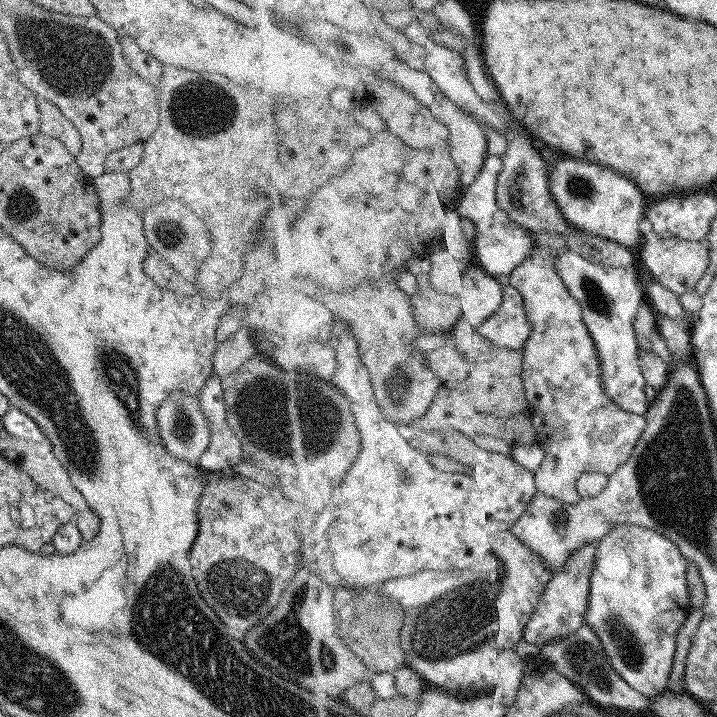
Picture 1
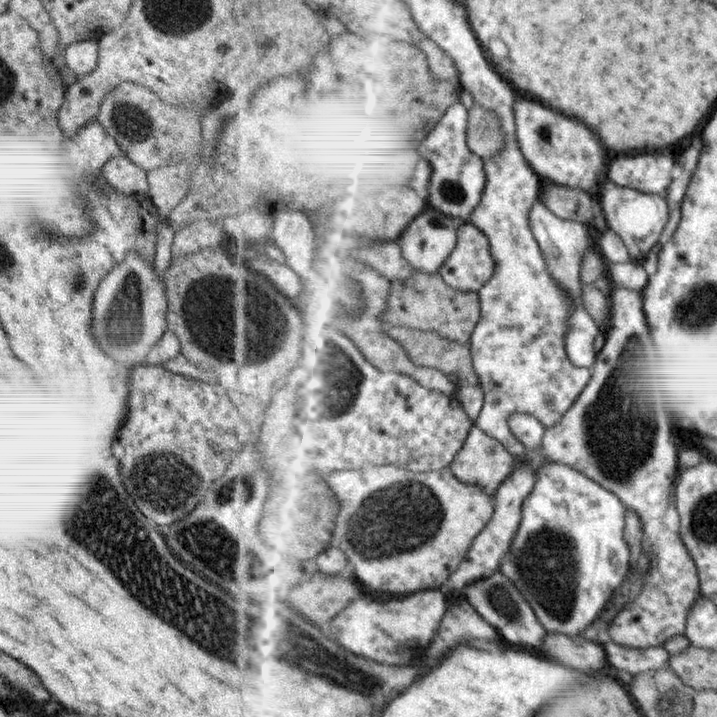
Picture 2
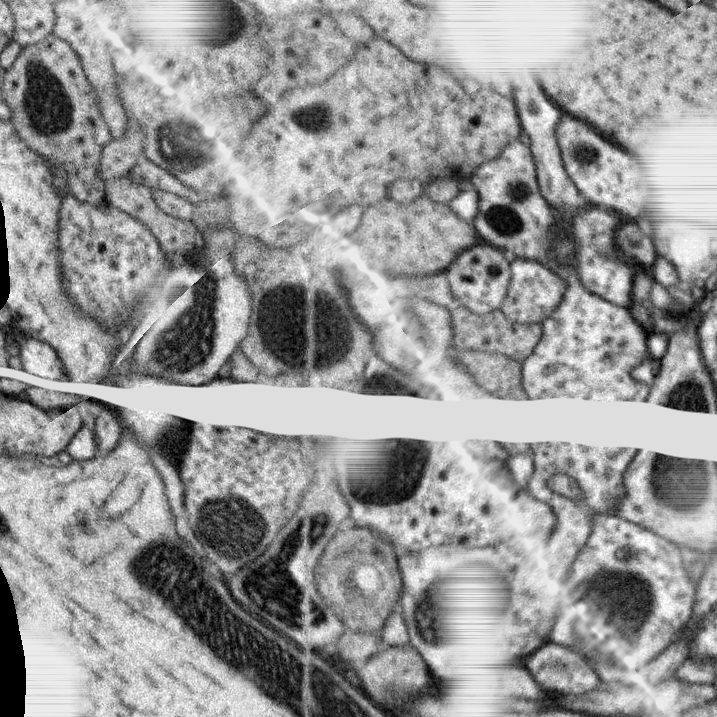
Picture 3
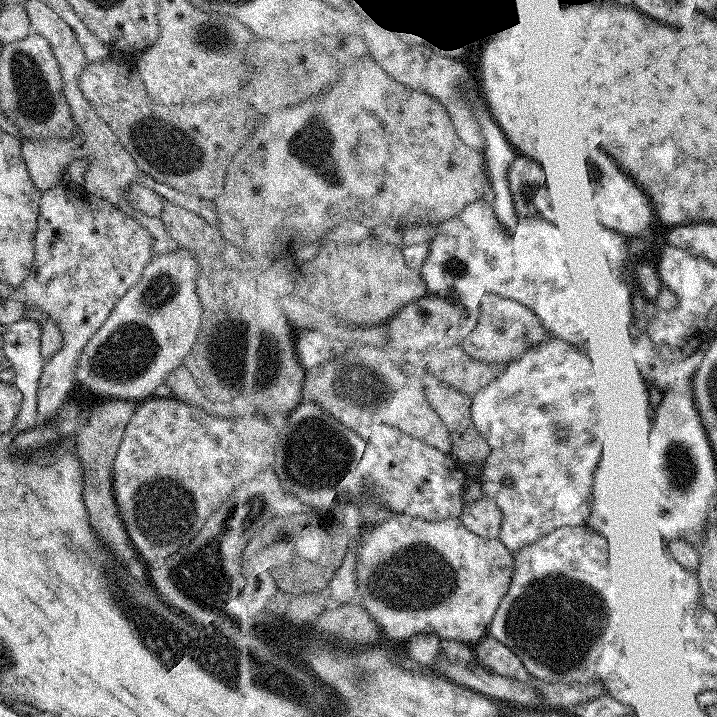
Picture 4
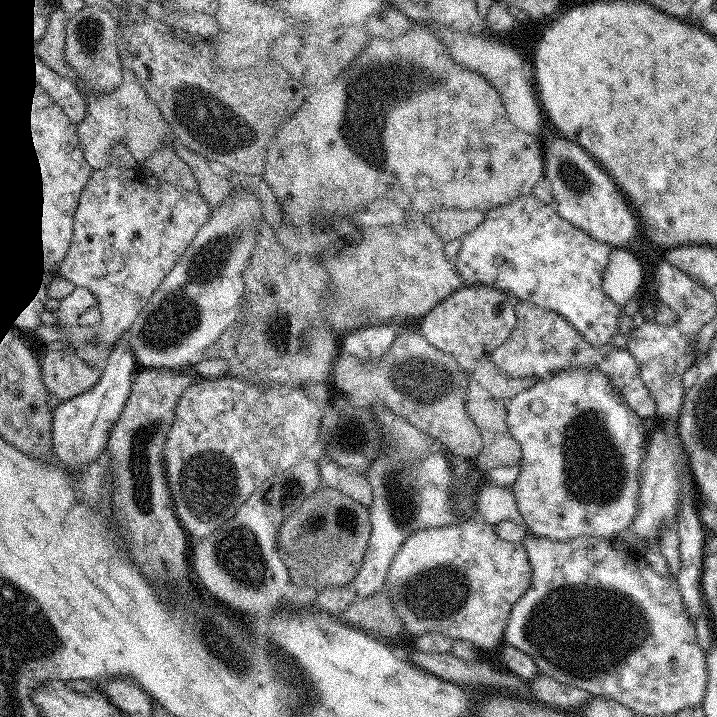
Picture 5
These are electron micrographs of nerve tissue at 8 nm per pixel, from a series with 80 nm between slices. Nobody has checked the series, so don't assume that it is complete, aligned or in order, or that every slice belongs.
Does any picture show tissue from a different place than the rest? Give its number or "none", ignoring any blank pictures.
none

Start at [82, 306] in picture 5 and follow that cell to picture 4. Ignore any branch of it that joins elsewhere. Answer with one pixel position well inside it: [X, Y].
[20, 343]

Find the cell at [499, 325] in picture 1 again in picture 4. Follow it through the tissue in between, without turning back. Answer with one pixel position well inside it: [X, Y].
[506, 331]

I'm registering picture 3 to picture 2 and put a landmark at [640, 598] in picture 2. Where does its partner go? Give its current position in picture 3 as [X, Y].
[695, 643]

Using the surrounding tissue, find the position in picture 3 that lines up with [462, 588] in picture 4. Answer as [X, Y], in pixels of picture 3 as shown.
[518, 607]

